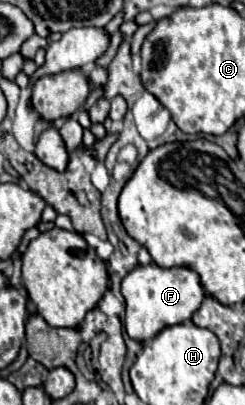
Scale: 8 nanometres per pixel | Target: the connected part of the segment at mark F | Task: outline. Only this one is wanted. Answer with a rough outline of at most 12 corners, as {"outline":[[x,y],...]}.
{"outline":[[137,265],[121,283],[137,341],[191,319],[205,291],[189,267]]}

